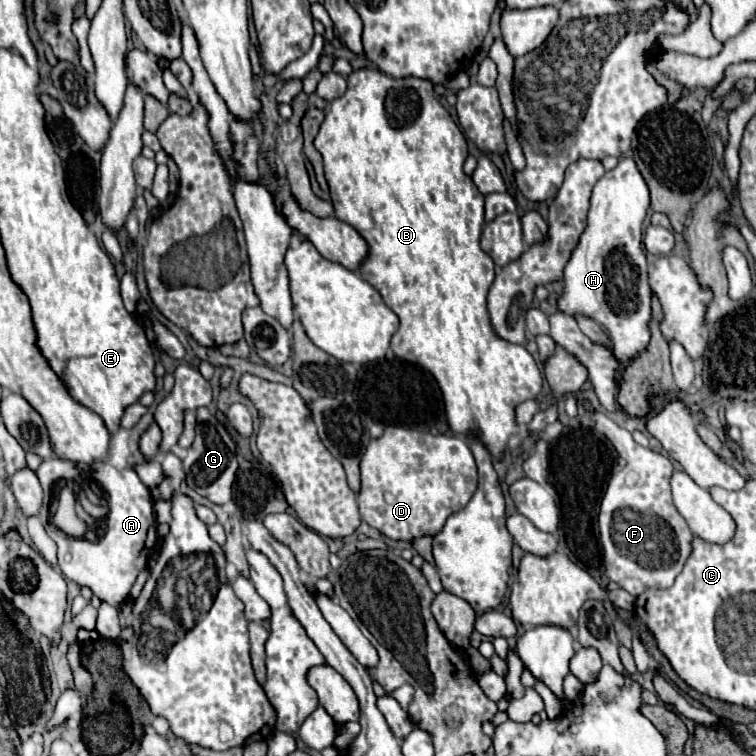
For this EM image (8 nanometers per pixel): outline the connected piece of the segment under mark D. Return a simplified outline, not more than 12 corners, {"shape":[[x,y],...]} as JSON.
{"shape":[[388,426],[360,460],[362,520],[440,534],[478,486],[460,436]]}

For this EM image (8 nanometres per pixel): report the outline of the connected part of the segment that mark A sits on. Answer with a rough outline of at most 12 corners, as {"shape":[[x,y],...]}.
{"shape":[[100,464],[106,534],[40,518],[60,570],[120,606],[156,546],[154,502],[132,468]]}

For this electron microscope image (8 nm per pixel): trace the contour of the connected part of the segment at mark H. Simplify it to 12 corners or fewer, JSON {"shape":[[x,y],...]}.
{"shape":[[632,158],[594,186],[558,310],[630,362],[650,344],[648,186]]}

